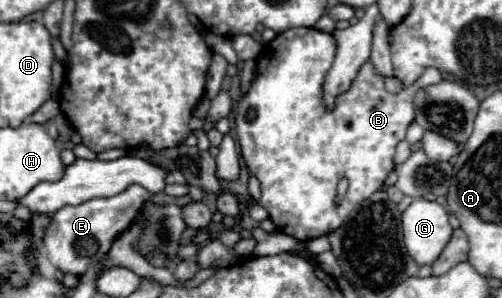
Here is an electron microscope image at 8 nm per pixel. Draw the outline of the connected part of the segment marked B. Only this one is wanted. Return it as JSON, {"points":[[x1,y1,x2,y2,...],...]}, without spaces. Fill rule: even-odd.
{"points":[[291,28,277,34,257,56,251,88,235,108,235,130,243,160,249,166,249,172,261,182,259,204,269,212,279,232,295,236,303,242,337,230,355,210,355,206,359,206,359,202,381,190,387,174,395,168,395,146,405,140,405,132,415,120,415,90,443,80,443,74,437,68,427,68,411,88,391,94,383,86,383,78,373,72,373,66,365,64,355,78,351,92,341,94,337,98,337,108,327,112,323,110,321,102,321,84,333,64,333,58,335,40,327,32,317,28],[343,176,349,178,349,190,343,200,337,202,337,182]]}

